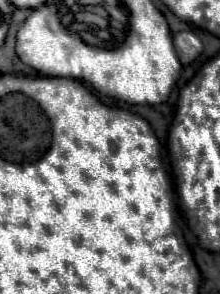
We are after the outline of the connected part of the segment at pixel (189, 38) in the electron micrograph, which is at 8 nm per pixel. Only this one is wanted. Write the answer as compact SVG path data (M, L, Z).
M191 30L177 32L173 36L173 44L175 44L175 50L177 50L177 56L179 56L181 64L193 62L203 52L203 44L201 44L199 36L195 32L191 32Z

